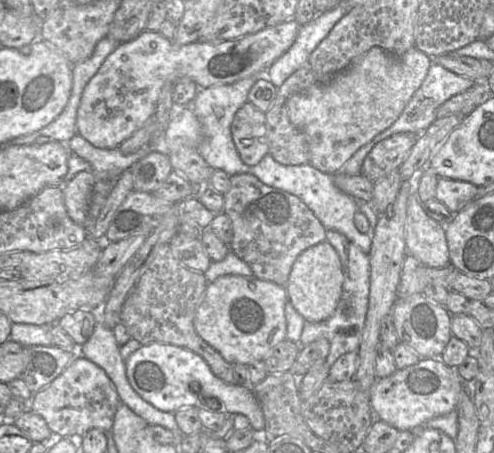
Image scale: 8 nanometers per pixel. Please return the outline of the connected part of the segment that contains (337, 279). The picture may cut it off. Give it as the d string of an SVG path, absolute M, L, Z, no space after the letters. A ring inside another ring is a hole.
M323 241L302 252L292 265L285 285L287 300L307 322L322 322L334 313L342 295L343 273L335 249Z

